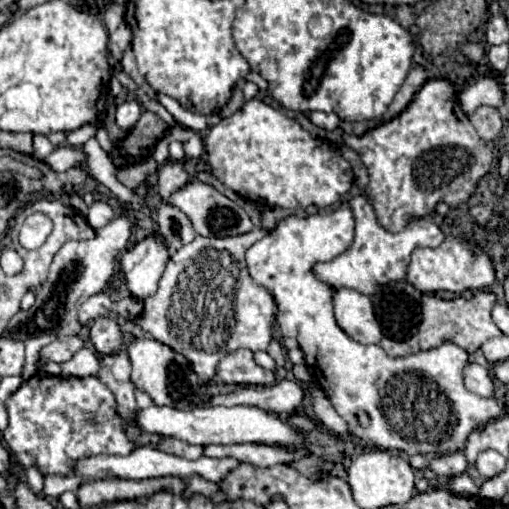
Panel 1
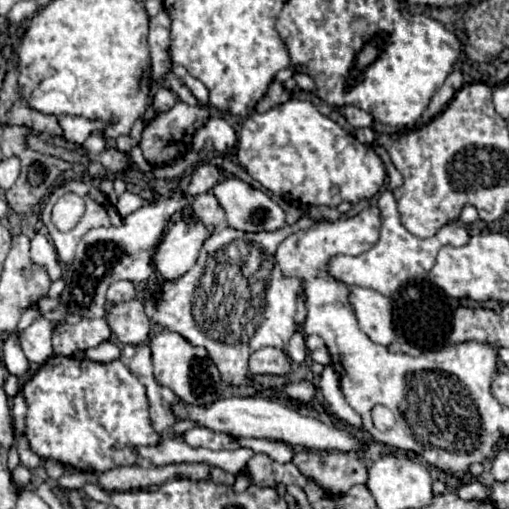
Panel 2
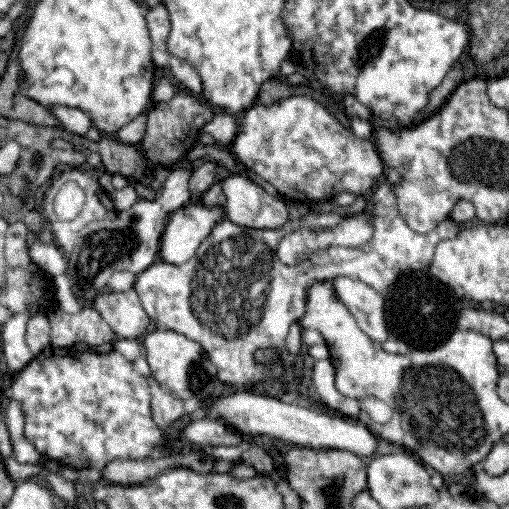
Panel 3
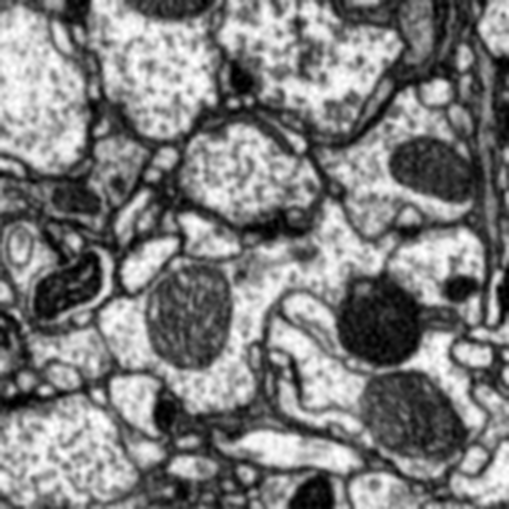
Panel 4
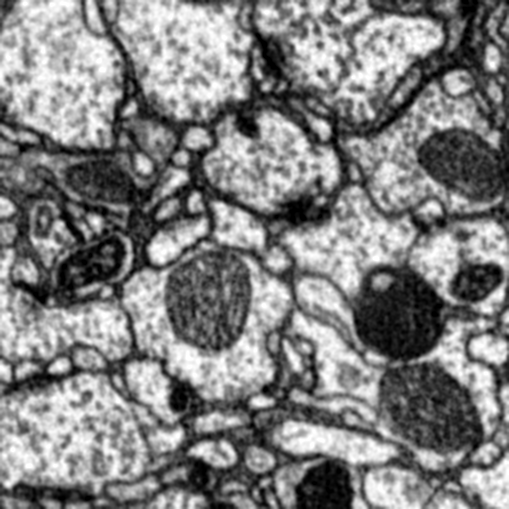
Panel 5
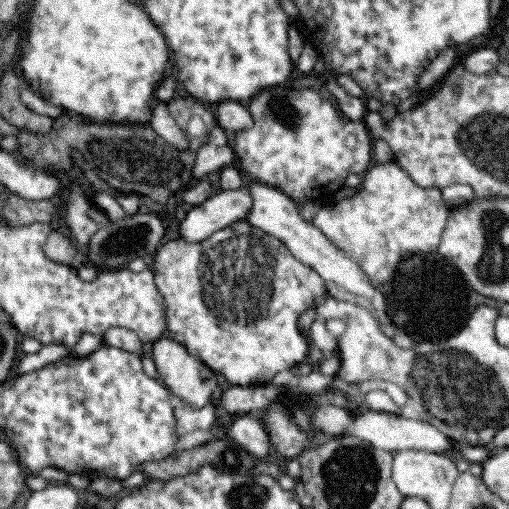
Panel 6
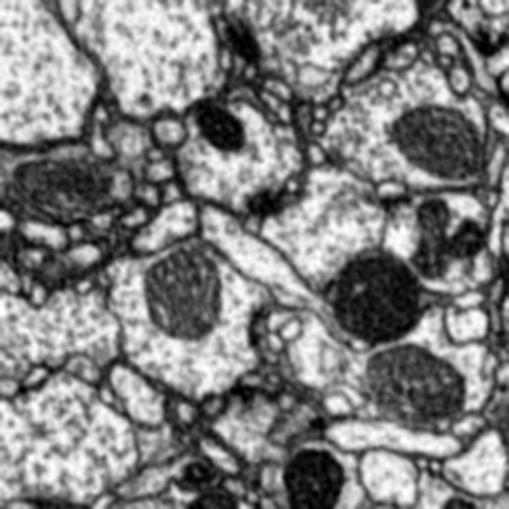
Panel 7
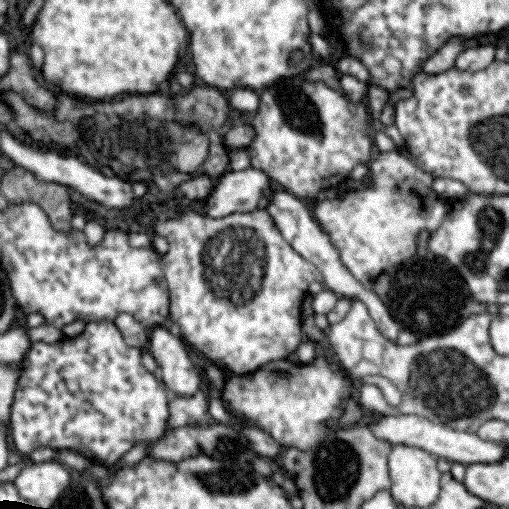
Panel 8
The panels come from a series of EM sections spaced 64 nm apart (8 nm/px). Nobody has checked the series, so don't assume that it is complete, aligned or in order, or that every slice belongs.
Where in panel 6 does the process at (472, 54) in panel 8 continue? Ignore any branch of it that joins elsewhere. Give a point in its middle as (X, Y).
(485, 62)

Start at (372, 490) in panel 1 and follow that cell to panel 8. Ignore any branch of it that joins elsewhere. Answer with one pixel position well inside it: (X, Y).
(415, 475)

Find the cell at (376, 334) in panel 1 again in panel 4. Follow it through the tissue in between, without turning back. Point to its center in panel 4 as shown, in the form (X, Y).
(301, 308)

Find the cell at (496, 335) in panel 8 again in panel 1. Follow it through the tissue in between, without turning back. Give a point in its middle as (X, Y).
(498, 349)

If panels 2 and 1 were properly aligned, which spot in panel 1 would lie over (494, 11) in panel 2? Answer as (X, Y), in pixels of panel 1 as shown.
(453, 5)

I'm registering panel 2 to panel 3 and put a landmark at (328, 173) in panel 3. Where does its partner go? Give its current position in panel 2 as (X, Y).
(329, 178)

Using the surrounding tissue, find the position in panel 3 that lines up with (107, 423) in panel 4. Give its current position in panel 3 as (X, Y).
(139, 383)

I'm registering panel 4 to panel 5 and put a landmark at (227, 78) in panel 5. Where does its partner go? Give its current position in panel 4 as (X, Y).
(199, 94)

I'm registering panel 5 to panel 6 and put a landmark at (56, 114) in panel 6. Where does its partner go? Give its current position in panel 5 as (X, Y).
(23, 138)

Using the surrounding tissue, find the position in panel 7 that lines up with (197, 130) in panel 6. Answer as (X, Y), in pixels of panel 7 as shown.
(132, 149)

